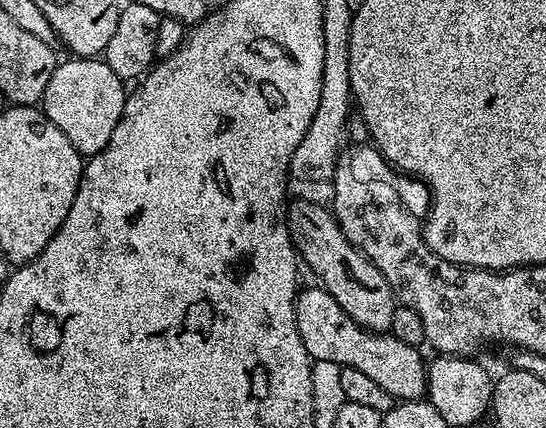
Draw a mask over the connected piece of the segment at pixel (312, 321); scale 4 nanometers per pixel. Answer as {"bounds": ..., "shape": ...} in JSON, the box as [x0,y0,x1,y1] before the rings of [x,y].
{"bounds":[296,284,428,402],"shape":[[[313,284],[309,290],[301,289],[297,293],[296,323],[298,324],[298,336],[302,336],[302,344],[309,358],[317,362],[330,360],[340,367],[358,368],[358,372],[366,372],[366,376],[371,376],[380,387],[386,388],[386,392],[390,392],[393,400],[418,402],[425,397],[428,388],[428,371],[425,359],[420,359],[421,351],[410,344],[402,344],[402,340],[398,340],[390,332],[374,334],[363,330],[358,323],[350,320],[350,316],[346,316],[346,312],[342,312],[338,300],[330,296],[330,292],[323,286]]]}

